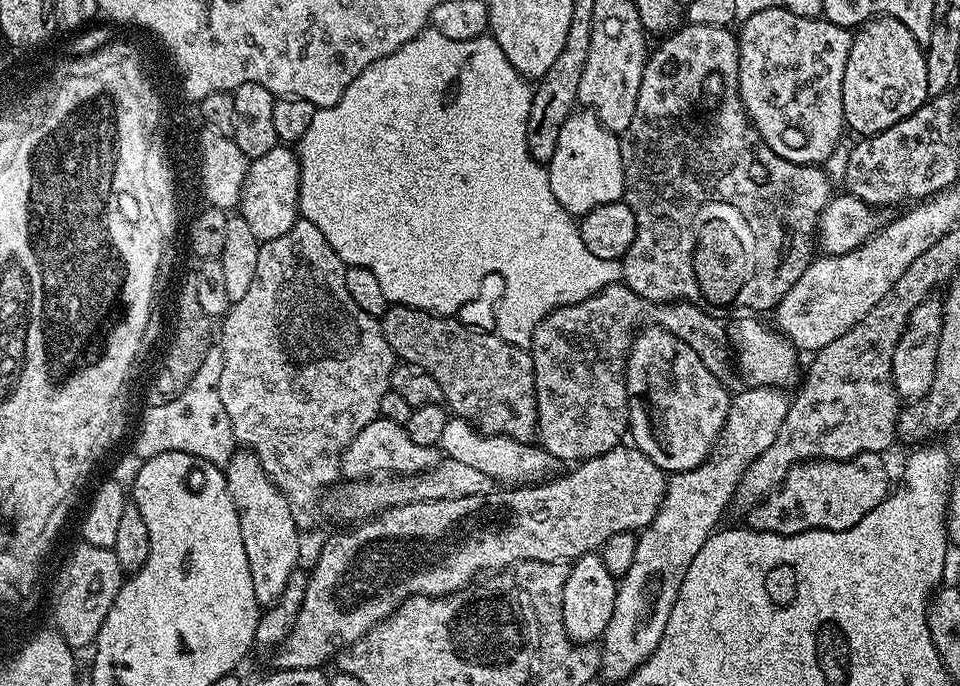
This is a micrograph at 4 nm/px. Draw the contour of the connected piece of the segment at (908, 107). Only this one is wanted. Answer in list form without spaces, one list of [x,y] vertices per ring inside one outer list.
[[[874,16],[855,29],[850,58],[846,58],[846,74],[842,76],[842,106],[845,125],[851,131],[853,128],[857,137],[878,134],[925,107],[929,94],[924,54],[925,49],[914,38],[914,34],[910,34],[910,30],[906,30],[906,26],[902,26],[902,22],[893,16]]]

